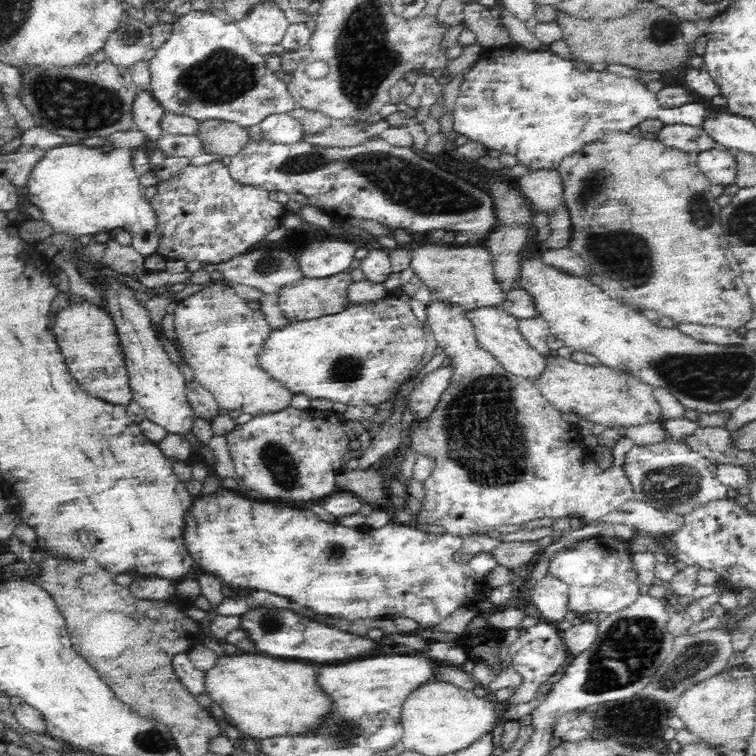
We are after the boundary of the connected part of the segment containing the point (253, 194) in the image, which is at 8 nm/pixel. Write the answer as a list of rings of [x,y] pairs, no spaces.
[[[227,160],[213,161],[200,166],[188,165],[176,176],[156,183],[156,194],[149,200],[156,216],[159,234],[158,252],[167,260],[183,260],[218,264],[248,250],[282,225],[286,216],[285,204],[271,200],[268,191],[239,183],[230,175]]]

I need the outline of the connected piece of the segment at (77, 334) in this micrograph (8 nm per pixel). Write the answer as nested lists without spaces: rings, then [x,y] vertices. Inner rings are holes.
[[[86,300],[69,301],[52,318],[52,332],[74,380],[92,396],[126,406],[131,400],[128,373],[113,320],[102,307]]]

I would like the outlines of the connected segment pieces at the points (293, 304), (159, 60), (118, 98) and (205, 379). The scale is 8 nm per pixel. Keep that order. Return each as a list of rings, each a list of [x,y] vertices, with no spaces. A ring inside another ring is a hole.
[[[350,270],[329,276],[325,279],[307,279],[306,277],[285,284],[278,292],[278,306],[288,320],[310,320],[314,317],[326,316],[340,312],[350,305],[347,299],[347,288],[352,282]]]
[[[190,10],[188,14],[180,14],[175,16],[172,25],[172,32],[170,38],[156,50],[155,56],[147,63],[150,69],[150,86],[149,90],[152,91],[154,98],[163,106],[165,112],[172,112],[174,114],[182,114],[190,116],[198,121],[206,119],[225,120],[226,122],[236,123],[247,129],[249,126],[258,125],[264,118],[271,114],[288,113],[291,108],[297,106],[294,98],[287,90],[287,80],[280,80],[274,72],[272,72],[264,61],[262,53],[252,46],[252,41],[242,32],[238,24],[226,22],[222,18],[217,18],[215,14],[209,11]]]
[[[108,59],[104,62],[90,60],[74,66],[44,66],[26,63],[19,68],[22,88],[17,96],[32,113],[35,125],[54,133],[59,141],[80,141],[90,136],[110,136],[120,130],[137,130],[133,115],[133,102],[139,88],[132,81],[126,67],[116,66]]]
[[[210,283],[177,302],[173,314],[175,344],[182,350],[182,360],[193,369],[195,380],[214,395],[219,408],[258,416],[290,406],[294,394],[266,376],[256,362],[258,348],[264,344],[270,326],[262,311],[250,308],[236,295],[234,287]]]

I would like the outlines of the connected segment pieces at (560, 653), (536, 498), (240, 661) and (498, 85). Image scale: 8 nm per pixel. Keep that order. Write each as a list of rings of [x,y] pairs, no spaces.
[[[542,621],[522,630],[518,639],[509,646],[512,666],[522,676],[522,684],[519,689],[512,692],[512,696],[506,702],[503,702],[506,707],[531,702],[533,698],[536,698],[538,688],[544,682],[548,682],[558,672],[560,666],[569,663],[568,649],[566,649],[564,638],[560,635],[561,631],[557,624]]]
[[[440,300],[428,304],[428,324],[450,360],[451,379],[440,394],[430,416],[406,430],[404,441],[409,442],[418,457],[434,460],[435,468],[424,483],[427,500],[417,514],[415,524],[440,525],[445,532],[463,537],[467,534],[495,534],[496,528],[508,524],[524,524],[538,518],[580,518],[594,525],[601,516],[612,512],[626,500],[634,499],[632,485],[622,467],[626,452],[634,444],[622,437],[613,449],[610,468],[599,468],[588,454],[581,451],[579,428],[562,418],[563,412],[554,408],[530,379],[510,374],[494,355],[478,345],[475,328],[464,316],[464,309]]]
[[[235,652],[219,656],[214,666],[203,673],[203,692],[210,696],[212,705],[220,706],[236,730],[255,740],[310,731],[329,711],[330,704],[314,680],[317,675],[314,664]]]
[[[523,47],[516,48],[516,50],[502,50],[491,49],[485,51],[475,62],[467,67],[466,74],[462,78],[458,96],[454,100],[454,108],[452,108],[452,116],[454,116],[453,130],[455,134],[464,135],[469,141],[480,142],[484,144],[489,150],[498,150],[502,154],[512,154],[520,166],[526,166],[529,172],[537,171],[540,169],[558,168],[560,161],[569,154],[581,149],[585,144],[599,139],[610,131],[630,131],[637,128],[638,124],[644,122],[646,119],[660,119],[665,125],[692,125],[703,126],[705,114],[708,111],[716,111],[716,108],[711,106],[709,102],[704,102],[694,99],[694,102],[683,104],[678,108],[664,108],[657,99],[657,94],[647,90],[647,87],[642,83],[642,80],[625,78],[617,76],[612,72],[596,72],[596,70],[576,70],[574,67],[574,60],[561,58],[560,56],[552,53],[552,51],[529,51]]]

